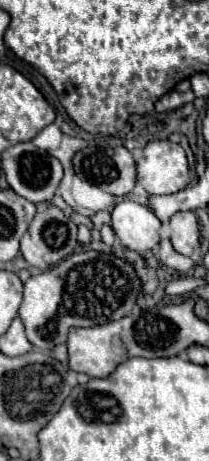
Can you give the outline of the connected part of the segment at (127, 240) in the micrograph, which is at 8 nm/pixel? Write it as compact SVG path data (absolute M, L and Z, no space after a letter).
M122 201L112 209L110 227L122 245L138 253L150 251L158 245L158 217L152 213L152 209L134 201Z

